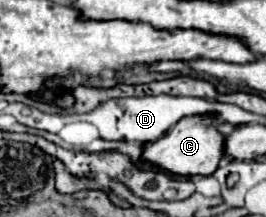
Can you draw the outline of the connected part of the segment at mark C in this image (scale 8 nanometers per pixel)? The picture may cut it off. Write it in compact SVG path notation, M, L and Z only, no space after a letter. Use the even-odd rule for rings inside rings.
M187 116L175 124L163 138L145 144L143 160L157 164L179 176L209 176L219 168L219 162L225 158L225 134L219 132L215 116Z

